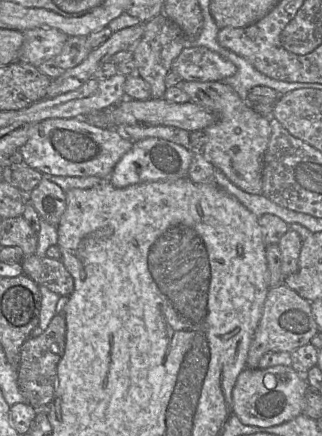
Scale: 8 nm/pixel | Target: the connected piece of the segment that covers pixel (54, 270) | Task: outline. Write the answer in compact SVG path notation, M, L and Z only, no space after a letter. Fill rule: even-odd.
M33 254L23 256L20 265L24 275L59 296L69 296L74 290L73 277L60 260Z

